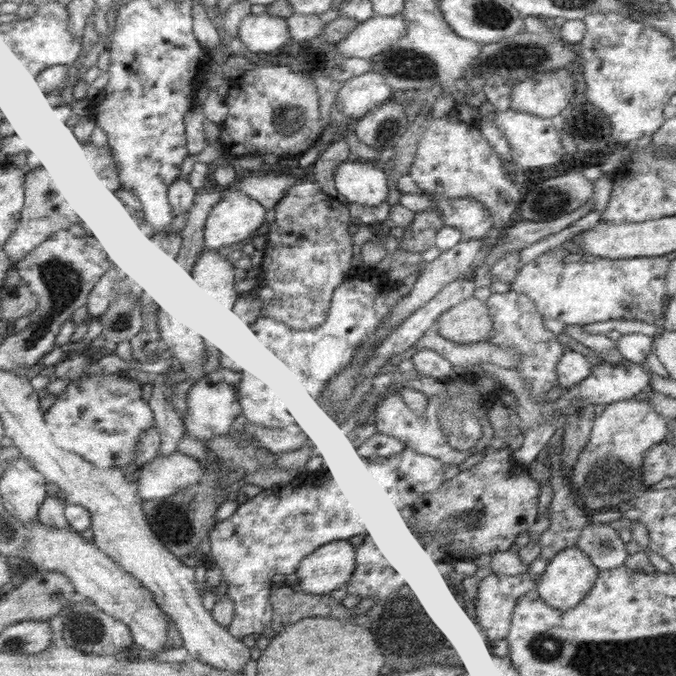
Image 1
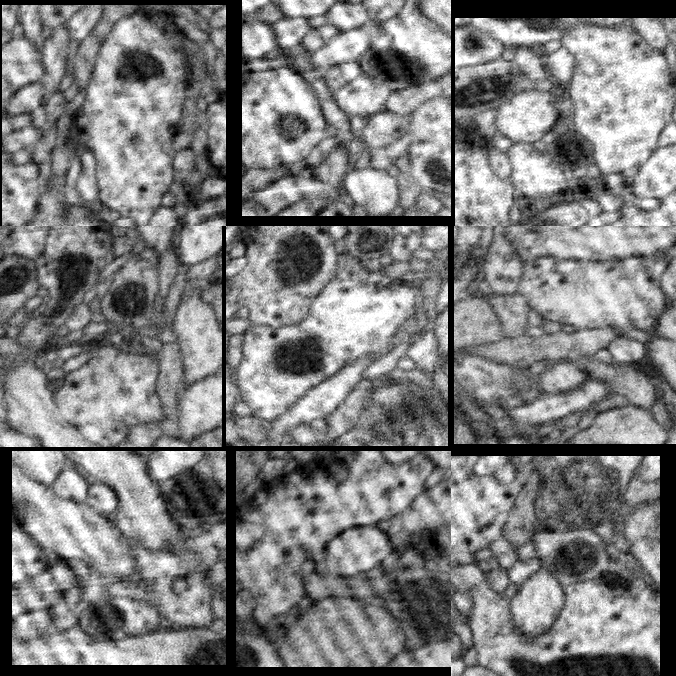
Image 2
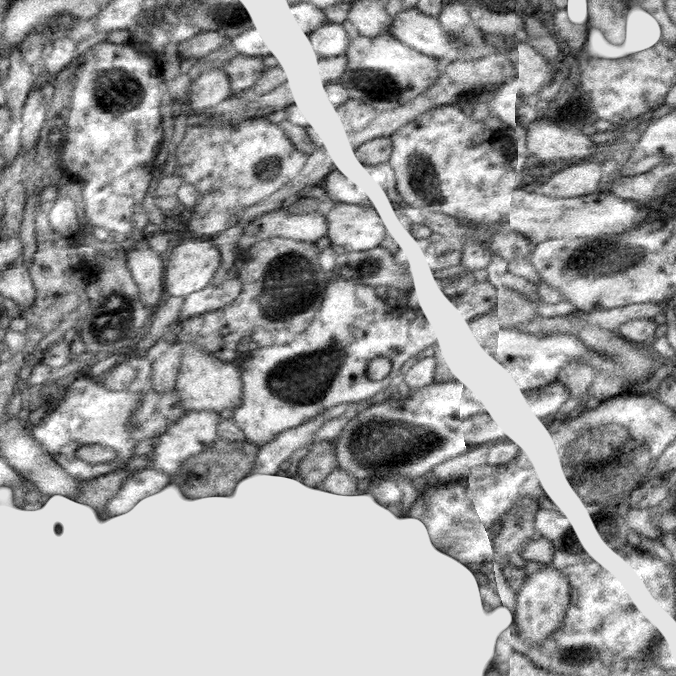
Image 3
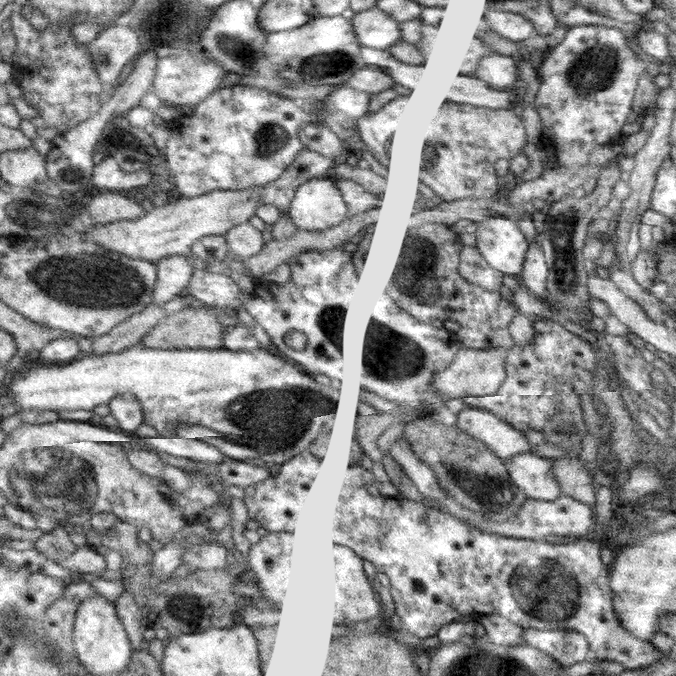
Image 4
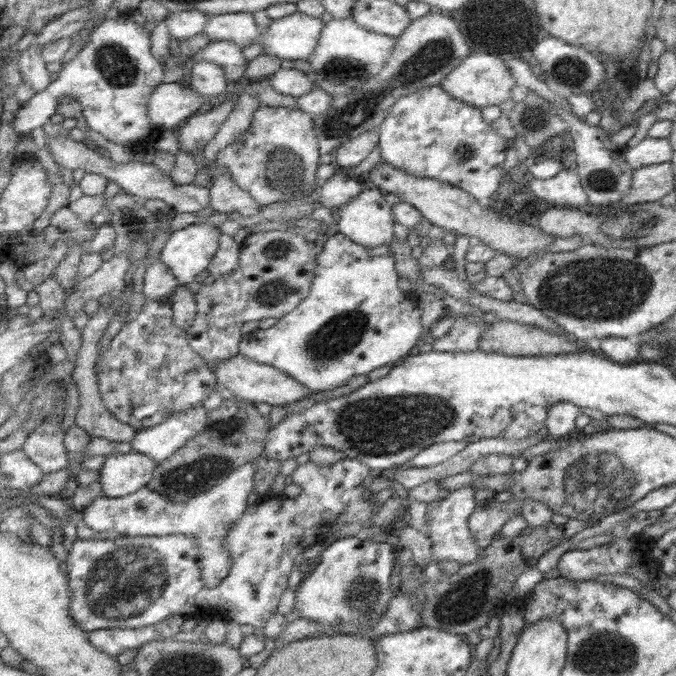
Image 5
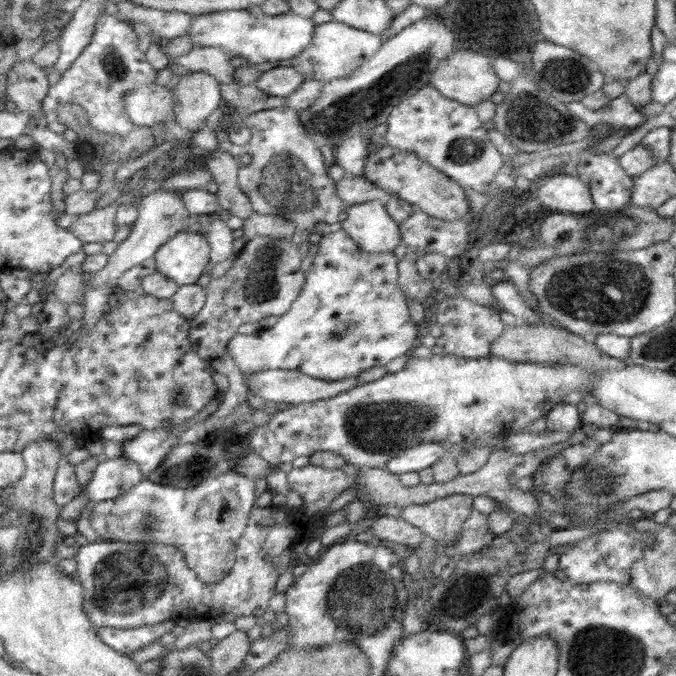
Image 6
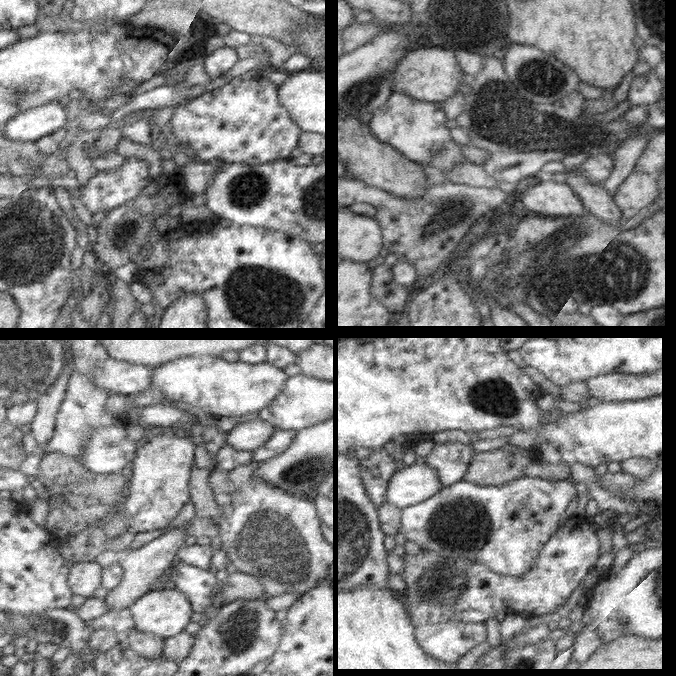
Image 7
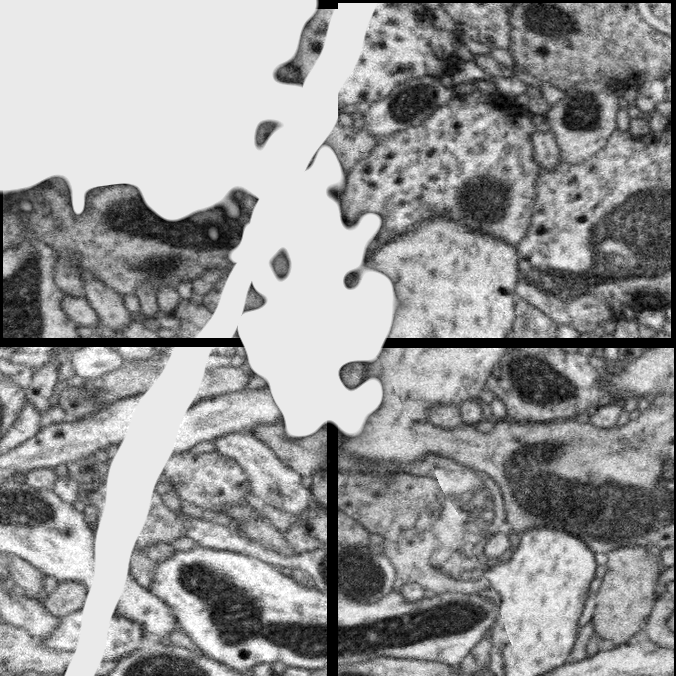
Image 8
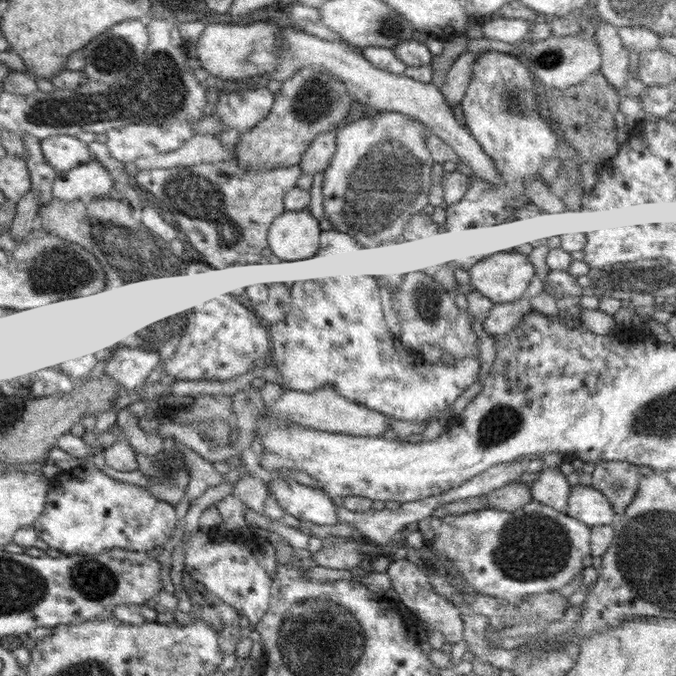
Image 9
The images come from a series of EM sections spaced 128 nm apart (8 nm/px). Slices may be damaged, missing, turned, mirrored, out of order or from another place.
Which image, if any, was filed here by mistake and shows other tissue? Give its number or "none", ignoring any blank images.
8

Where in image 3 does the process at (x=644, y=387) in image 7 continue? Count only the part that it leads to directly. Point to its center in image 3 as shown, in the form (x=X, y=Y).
(x=209, y=384)

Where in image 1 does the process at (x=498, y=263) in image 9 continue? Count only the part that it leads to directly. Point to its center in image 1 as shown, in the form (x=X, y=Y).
(x=238, y=215)

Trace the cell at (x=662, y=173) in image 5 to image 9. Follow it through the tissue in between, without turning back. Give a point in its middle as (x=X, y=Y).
(x=11, y=175)

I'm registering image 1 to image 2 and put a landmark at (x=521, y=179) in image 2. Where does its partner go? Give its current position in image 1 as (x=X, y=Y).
(x=528, y=153)

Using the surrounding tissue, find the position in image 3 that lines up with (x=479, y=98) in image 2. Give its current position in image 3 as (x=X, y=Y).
(x=485, y=91)

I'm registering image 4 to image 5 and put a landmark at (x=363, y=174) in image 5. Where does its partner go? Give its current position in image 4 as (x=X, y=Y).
(x=317, y=169)

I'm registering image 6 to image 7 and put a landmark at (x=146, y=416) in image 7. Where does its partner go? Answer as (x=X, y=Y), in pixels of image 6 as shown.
(x=163, y=65)

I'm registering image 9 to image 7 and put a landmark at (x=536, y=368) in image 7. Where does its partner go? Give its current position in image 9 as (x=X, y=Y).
(x=458, y=401)

